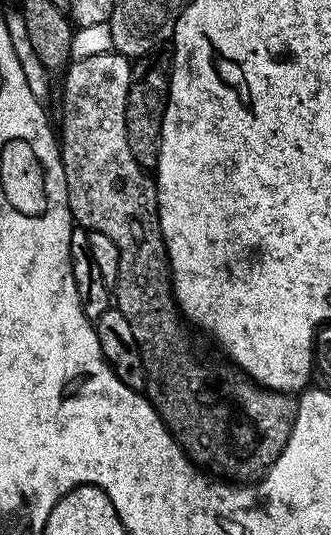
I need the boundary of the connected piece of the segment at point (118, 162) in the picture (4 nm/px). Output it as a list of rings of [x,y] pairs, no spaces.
[[[111,52],[104,55],[88,56],[86,59],[71,61],[64,70],[66,79],[62,82],[62,130],[60,126],[60,149],[62,151],[62,163],[64,164],[64,176],[66,177],[66,191],[68,192],[68,204],[70,214],[79,227],[87,231],[95,230],[104,232],[112,244],[116,244],[118,253],[118,282],[112,287],[113,297],[116,299],[116,308],[132,324],[132,336],[138,345],[138,351],[142,357],[142,374],[146,378],[144,393],[146,399],[152,404],[152,408],[160,416],[160,420],[168,428],[168,432],[178,441],[195,466],[209,472],[215,479],[225,480],[231,484],[250,484],[265,474],[266,469],[276,461],[278,454],[286,447],[288,436],[294,427],[294,413],[298,410],[297,401],[291,395],[284,394],[280,390],[270,390],[266,386],[259,386],[243,374],[237,366],[229,361],[210,362],[198,351],[194,338],[189,334],[187,323],[184,321],[178,303],[172,293],[172,279],[170,277],[170,258],[166,254],[164,236],[160,228],[160,216],[158,215],[158,183],[153,177],[146,178],[147,171],[132,156],[132,148],[128,148],[128,132],[126,131],[126,101],[130,91],[130,79],[132,77],[132,62],[127,55]]]

